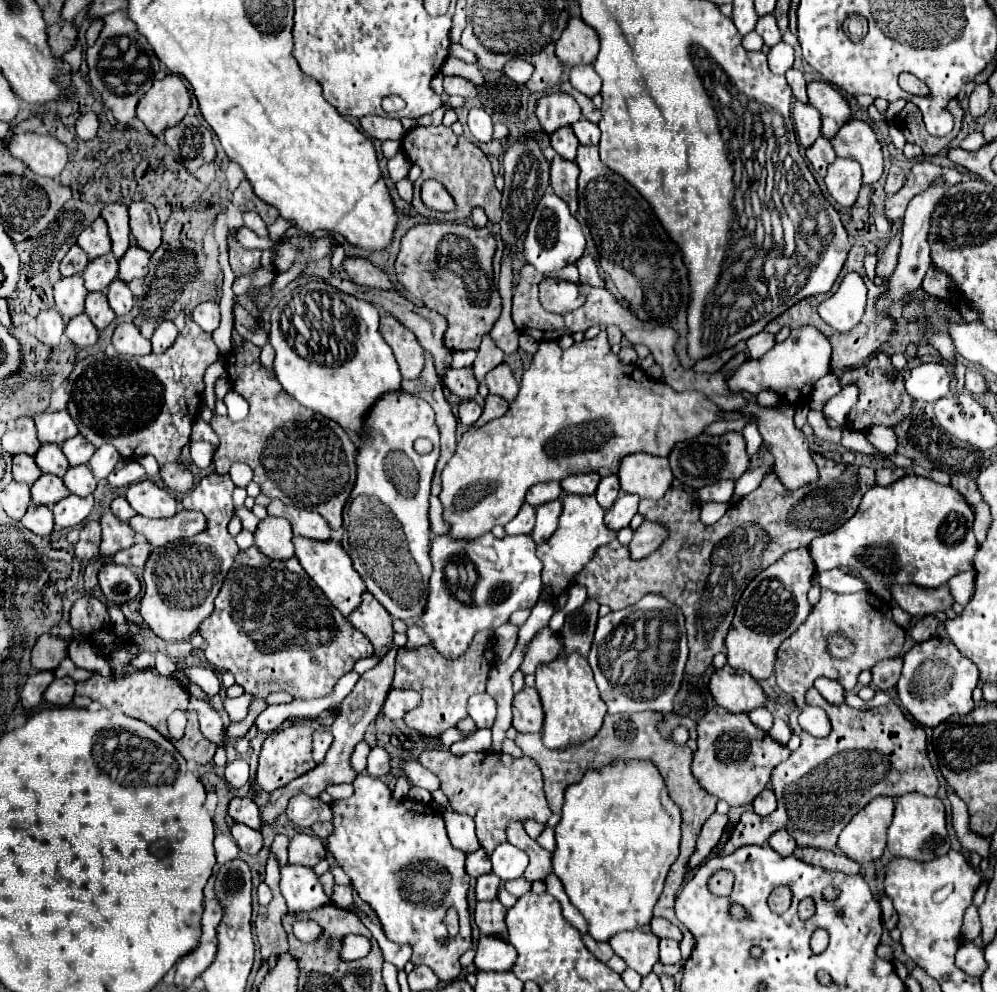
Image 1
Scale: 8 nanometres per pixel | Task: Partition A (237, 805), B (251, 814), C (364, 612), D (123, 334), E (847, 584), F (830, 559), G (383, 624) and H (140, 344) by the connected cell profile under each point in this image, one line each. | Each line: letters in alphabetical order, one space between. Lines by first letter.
A B
C G
D H
E
F

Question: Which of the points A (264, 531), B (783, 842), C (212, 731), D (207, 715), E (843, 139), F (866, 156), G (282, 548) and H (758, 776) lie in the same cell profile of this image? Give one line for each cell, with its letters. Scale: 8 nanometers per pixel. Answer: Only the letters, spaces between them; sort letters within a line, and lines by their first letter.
A G
B
C D
E F
H

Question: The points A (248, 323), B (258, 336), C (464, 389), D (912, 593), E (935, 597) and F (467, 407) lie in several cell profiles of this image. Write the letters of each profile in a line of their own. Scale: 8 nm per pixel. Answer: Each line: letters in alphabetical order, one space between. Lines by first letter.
A B
C
D E
F

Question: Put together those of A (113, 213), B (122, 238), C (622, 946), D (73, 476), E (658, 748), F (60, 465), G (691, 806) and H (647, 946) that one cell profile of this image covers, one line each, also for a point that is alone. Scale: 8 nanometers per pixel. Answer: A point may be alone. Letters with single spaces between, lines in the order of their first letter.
A B
C H
D
E G
F

